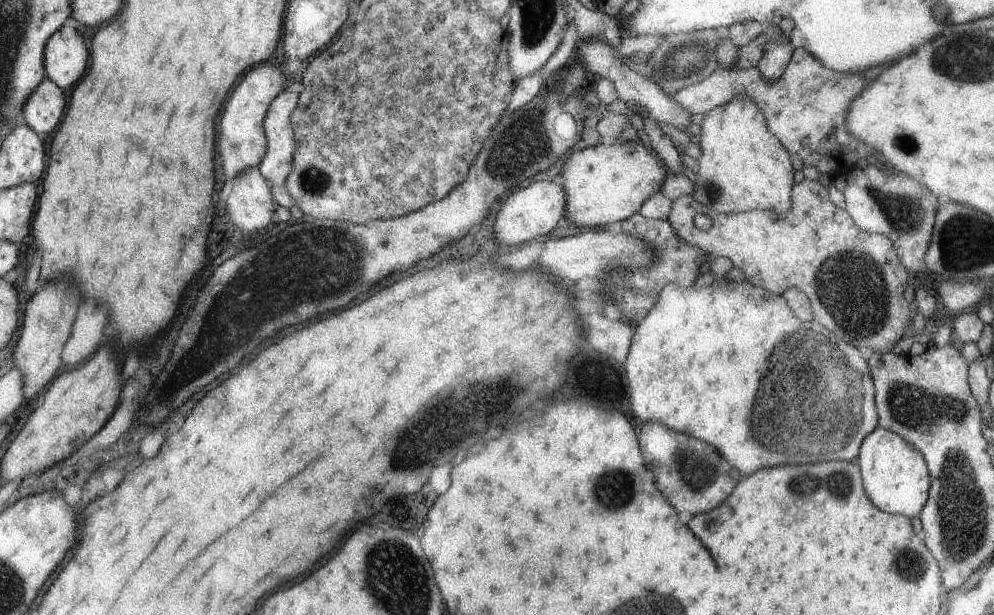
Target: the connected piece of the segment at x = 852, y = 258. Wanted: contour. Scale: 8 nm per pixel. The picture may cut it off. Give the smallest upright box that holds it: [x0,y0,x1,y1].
[668,179,913,353]

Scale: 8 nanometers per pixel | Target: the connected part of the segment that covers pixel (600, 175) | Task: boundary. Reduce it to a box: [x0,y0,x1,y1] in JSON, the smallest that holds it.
[562,141,667,228]

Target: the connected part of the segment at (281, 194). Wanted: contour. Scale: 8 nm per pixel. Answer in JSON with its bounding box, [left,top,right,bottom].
[258,90,298,209]

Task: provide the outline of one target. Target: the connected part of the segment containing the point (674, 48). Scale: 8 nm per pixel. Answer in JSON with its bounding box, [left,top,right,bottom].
[648,29,723,96]

